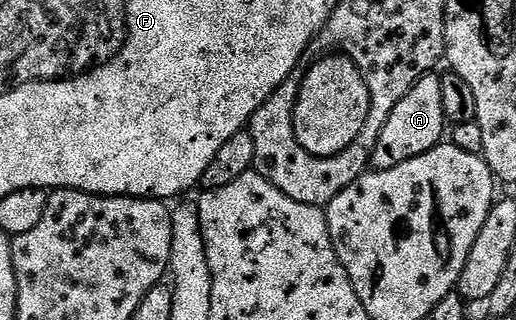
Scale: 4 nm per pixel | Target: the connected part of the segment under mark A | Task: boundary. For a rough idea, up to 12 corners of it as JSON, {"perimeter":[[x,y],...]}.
{"perimeter":[[440,75],[394,105],[371,170],[394,169],[445,135]]}

